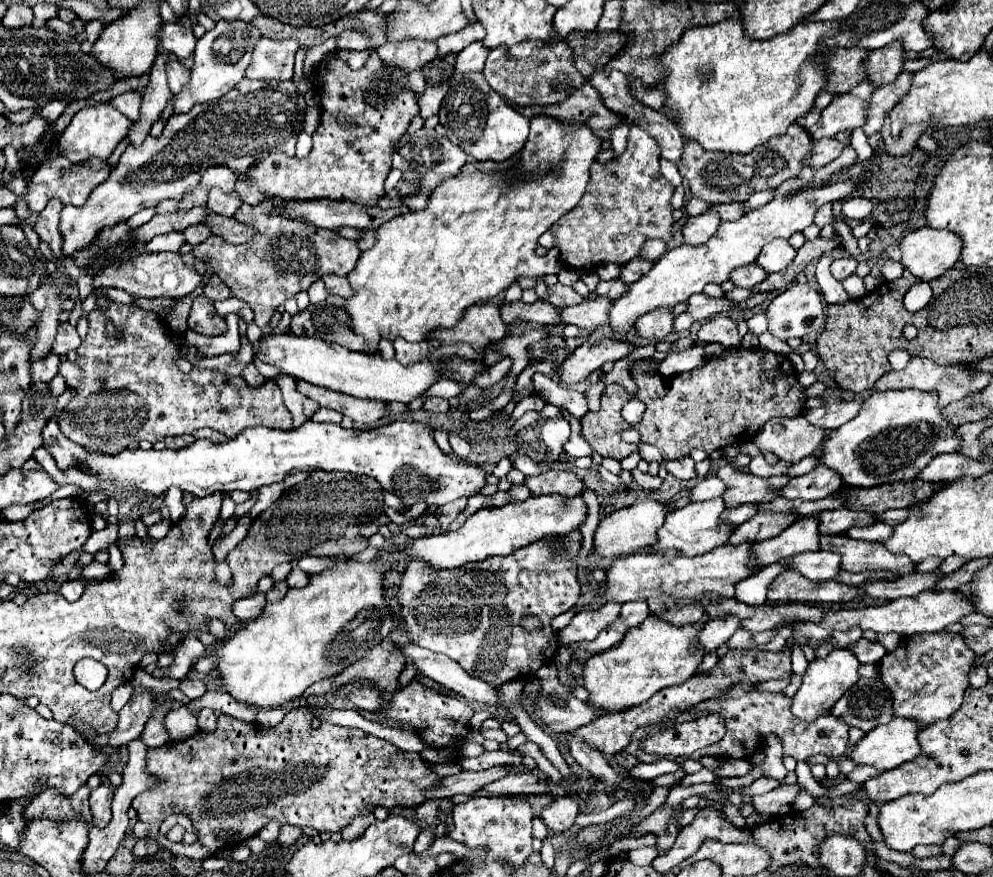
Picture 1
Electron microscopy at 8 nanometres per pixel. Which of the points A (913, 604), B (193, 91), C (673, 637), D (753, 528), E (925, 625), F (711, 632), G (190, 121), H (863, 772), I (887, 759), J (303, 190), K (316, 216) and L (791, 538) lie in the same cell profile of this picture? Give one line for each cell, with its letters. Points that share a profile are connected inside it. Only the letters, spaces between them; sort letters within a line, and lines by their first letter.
A E
B
C
D
F
G
H
I
J
K
L

